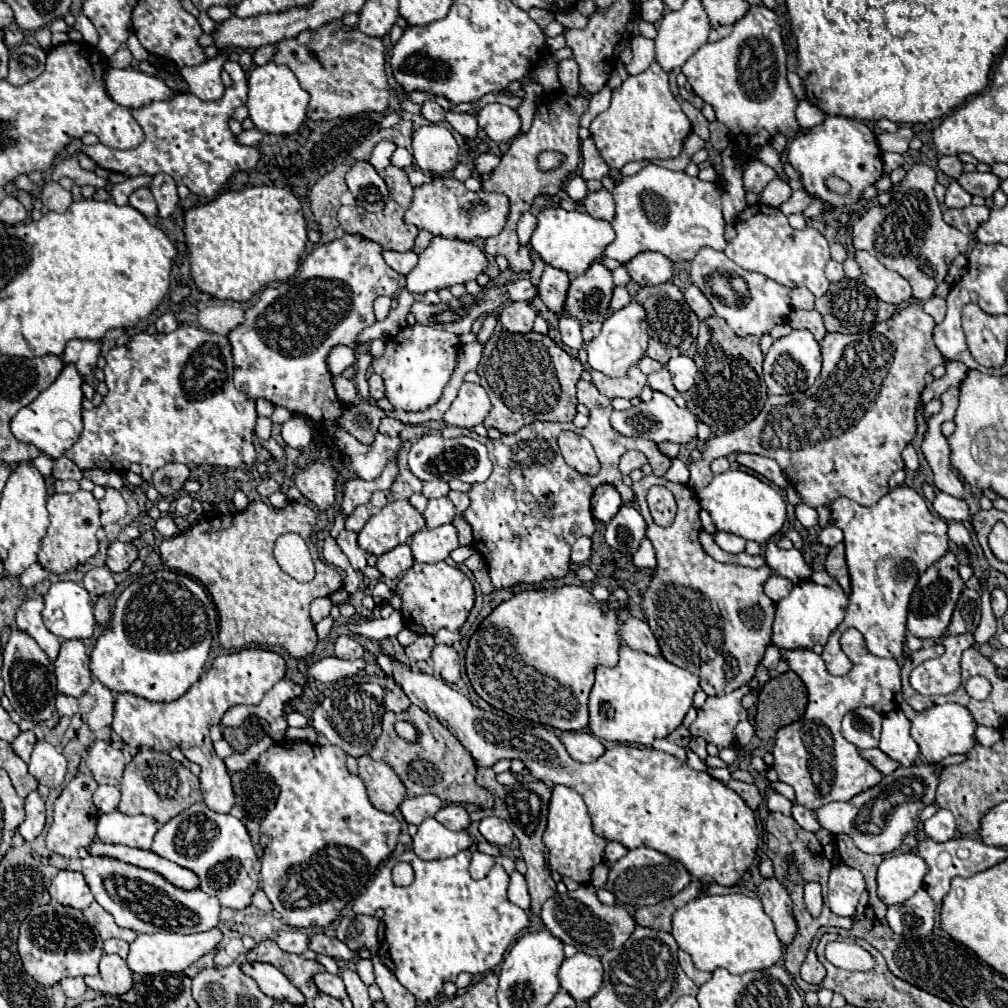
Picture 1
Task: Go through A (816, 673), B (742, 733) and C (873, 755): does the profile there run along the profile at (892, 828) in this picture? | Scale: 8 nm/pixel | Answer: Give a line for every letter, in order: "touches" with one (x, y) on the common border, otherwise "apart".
A: touches (834, 801)
B: apart
C: touches (892, 771)

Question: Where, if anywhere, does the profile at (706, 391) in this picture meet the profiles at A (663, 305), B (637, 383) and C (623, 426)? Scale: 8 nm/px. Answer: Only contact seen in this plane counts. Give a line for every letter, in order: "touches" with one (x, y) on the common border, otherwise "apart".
A: touches (698, 329)
B: apart
C: touches (692, 414)

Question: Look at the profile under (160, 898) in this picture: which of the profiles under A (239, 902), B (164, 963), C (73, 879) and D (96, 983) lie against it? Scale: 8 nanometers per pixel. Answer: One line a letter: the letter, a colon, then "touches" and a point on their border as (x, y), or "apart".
A: touches (210, 895)
B: touches (176, 932)
C: touches (88, 885)
D: apart

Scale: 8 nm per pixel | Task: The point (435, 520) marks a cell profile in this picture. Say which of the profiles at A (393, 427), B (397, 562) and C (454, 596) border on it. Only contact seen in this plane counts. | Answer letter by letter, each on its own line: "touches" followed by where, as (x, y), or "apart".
A: apart
B: apart
C: apart

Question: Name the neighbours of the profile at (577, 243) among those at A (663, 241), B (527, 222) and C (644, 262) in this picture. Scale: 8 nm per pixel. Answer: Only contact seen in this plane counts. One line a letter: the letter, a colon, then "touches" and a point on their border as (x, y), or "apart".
A: touches (612, 241)
B: touches (533, 228)
C: apart

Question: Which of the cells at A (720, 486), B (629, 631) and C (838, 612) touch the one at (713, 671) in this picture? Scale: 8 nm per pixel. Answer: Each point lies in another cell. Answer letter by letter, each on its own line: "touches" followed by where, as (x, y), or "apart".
A: touches (697, 501)
B: touches (653, 635)
C: touches (772, 621)

